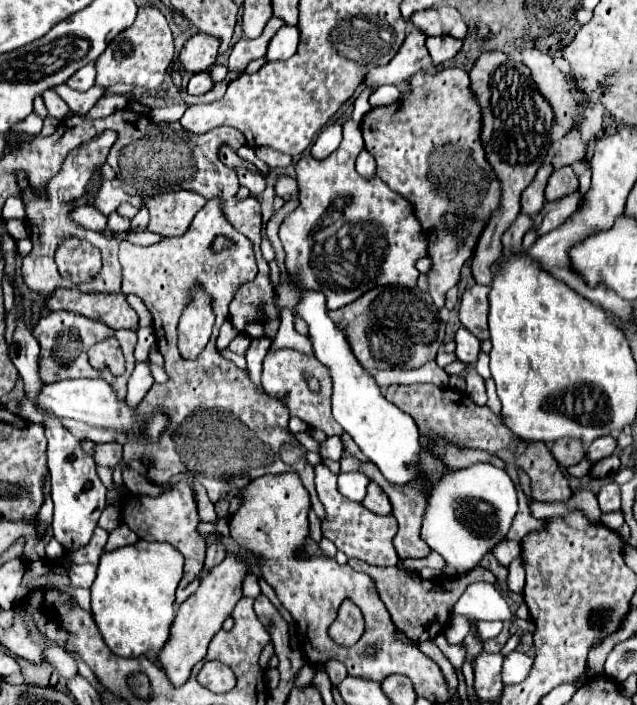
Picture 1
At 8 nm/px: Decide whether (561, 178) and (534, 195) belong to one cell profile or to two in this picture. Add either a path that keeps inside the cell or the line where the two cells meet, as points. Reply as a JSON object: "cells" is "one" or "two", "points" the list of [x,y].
{"cells":"two","points":[[547,201],[547,199],[545,198],[547,182],[550,178],[550,175],[555,170]]}

